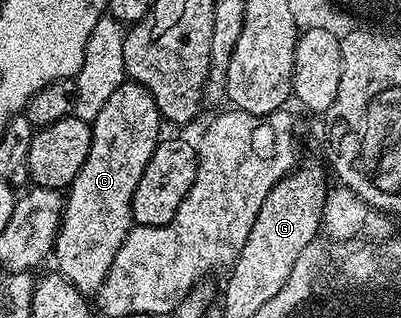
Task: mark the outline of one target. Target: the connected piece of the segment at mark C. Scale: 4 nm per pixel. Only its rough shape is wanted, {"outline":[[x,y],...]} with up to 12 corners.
{"outline":[[141,84],[91,121],[66,189],[55,267],[100,291],[162,139]]}

